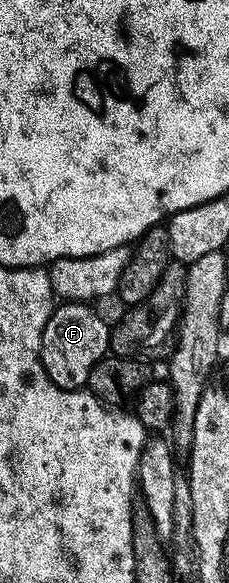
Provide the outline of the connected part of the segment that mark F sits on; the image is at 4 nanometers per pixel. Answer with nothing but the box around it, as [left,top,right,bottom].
[39,302,110,392]

